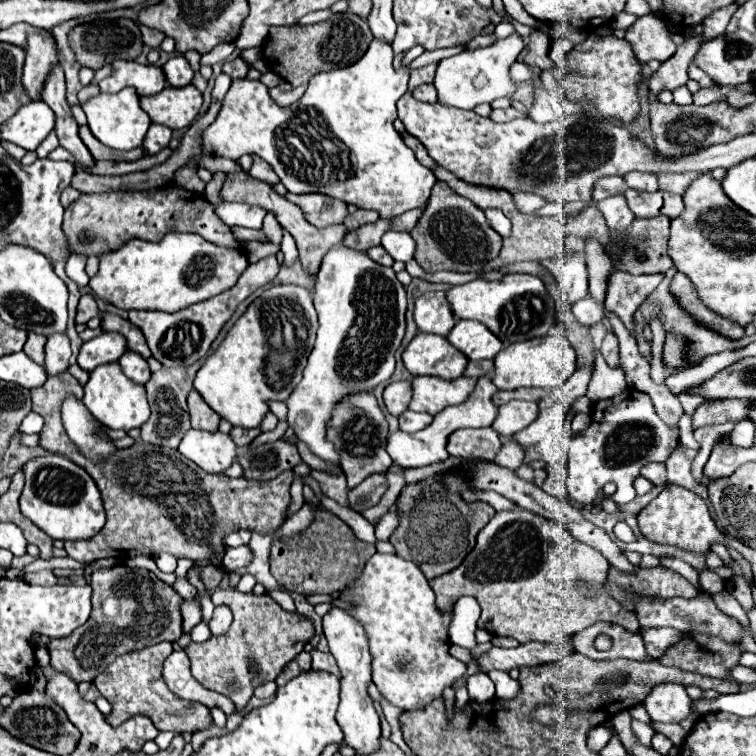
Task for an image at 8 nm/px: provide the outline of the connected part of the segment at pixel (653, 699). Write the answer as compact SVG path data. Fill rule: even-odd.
M662 682L652 688L644 700L644 708L652 722L682 722L690 712L692 700L682 684Z

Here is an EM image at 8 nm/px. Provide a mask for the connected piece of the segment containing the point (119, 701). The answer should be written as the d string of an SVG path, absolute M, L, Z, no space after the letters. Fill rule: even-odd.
M160 642L144 650L134 650L118 656L102 674L96 676L94 680L96 688L112 704L112 712L106 716L108 724L120 726L124 720L142 714L148 716L158 730L172 730L176 734L184 734L184 732L194 734L212 726L210 710L204 704L182 700L164 684L162 662L170 656L170 652L172 652L170 642Z

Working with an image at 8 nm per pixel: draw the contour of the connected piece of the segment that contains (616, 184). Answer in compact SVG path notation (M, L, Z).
M620 176L600 178L600 180L596 180L596 184L594 184L592 200L598 202L598 200L604 200L606 196L612 196L612 194L616 194L616 192L622 192L622 186L624 186L624 180L622 180Z

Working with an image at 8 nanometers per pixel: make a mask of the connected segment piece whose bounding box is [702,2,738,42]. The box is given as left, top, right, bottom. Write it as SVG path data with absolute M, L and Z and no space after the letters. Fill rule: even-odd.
M734 2L734 4L728 4L728 6L712 12L712 14L702 22L702 24L704 24L704 42L710 40L710 38L714 38L714 36L720 36L720 34L726 30L726 26L728 26L732 14L736 12L736 8L738 8L736 2Z

